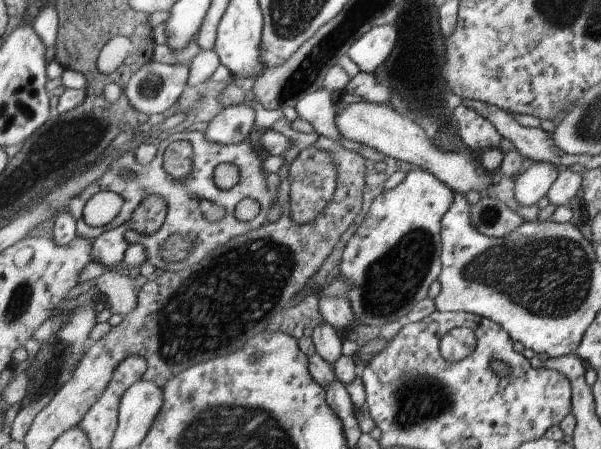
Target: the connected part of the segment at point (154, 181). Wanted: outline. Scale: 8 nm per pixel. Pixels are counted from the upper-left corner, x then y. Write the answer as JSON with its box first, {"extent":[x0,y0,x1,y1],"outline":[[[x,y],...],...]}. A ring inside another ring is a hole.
{"extent":[59,131,279,273],"outline":[[[182,131],[178,133],[172,133],[170,134],[166,139],[162,140],[160,143],[160,146],[158,147],[158,151],[156,152],[155,158],[151,160],[151,162],[148,162],[146,165],[142,165],[136,157],[136,151],[125,151],[120,157],[117,157],[109,166],[108,169],[102,174],[102,177],[100,179],[97,179],[96,181],[93,181],[89,186],[86,186],[78,195],[75,195],[73,198],[70,198],[68,200],[69,203],[67,203],[59,212],[61,213],[69,213],[70,215],[73,215],[76,218],[76,221],[78,222],[78,234],[79,236],[83,237],[84,239],[87,239],[89,242],[91,242],[94,238],[97,238],[100,234],[103,234],[107,230],[114,229],[115,227],[120,227],[124,224],[124,222],[127,222],[129,220],[129,217],[131,216],[131,213],[147,198],[149,195],[156,194],[157,196],[162,196],[163,200],[166,204],[166,215],[163,221],[163,226],[159,228],[159,230],[152,235],[140,235],[137,234],[135,231],[132,230],[126,230],[123,233],[124,239],[128,242],[129,245],[141,245],[143,246],[145,252],[146,252],[146,258],[149,259],[156,268],[162,268],[163,271],[169,271],[172,273],[176,273],[182,269],[185,269],[192,264],[198,263],[202,258],[205,258],[211,251],[215,250],[215,247],[218,247],[219,245],[225,244],[228,240],[231,240],[231,238],[236,237],[237,235],[244,235],[245,233],[248,233],[249,231],[258,229],[261,225],[263,225],[265,222],[267,222],[267,212],[269,212],[269,209],[276,203],[277,197],[277,191],[279,187],[276,190],[270,190],[269,185],[267,185],[267,177],[271,174],[267,170],[263,168],[263,162],[261,161],[261,158],[257,158],[257,151],[253,149],[253,146],[251,145],[251,142],[249,139],[242,140],[240,143],[233,143],[232,145],[220,145],[219,143],[211,143],[206,139],[206,134],[204,132],[200,131]],[[177,141],[189,141],[191,142],[192,146],[198,150],[198,163],[196,167],[192,170],[191,173],[188,174],[188,177],[186,178],[185,182],[182,180],[176,179],[175,177],[172,177],[165,169],[164,169],[164,150],[172,143]],[[228,162],[231,164],[237,164],[237,166],[241,166],[241,162],[251,162],[251,176],[248,176],[246,178],[239,179],[231,188],[227,190],[221,190],[220,188],[217,188],[215,184],[212,183],[212,174],[213,174],[213,168],[216,166],[219,166],[219,164]],[[97,191],[113,191],[117,194],[120,194],[124,198],[124,203],[122,206],[122,209],[120,210],[120,213],[115,217],[115,220],[112,220],[109,222],[109,224],[106,224],[106,226],[102,227],[92,227],[90,224],[87,224],[84,221],[83,213],[84,213],[84,206],[87,200],[91,198]],[[245,196],[259,196],[259,208],[261,208],[261,212],[251,220],[251,222],[245,222],[245,230],[243,230],[243,222],[239,222],[239,220],[235,220],[235,216],[233,216],[233,210],[229,212],[229,224],[227,224],[227,221],[214,221],[209,222],[209,218],[205,216],[205,214],[201,211],[201,200],[209,200],[209,202],[213,202],[213,204],[239,204]],[[171,234],[177,234],[183,235],[183,234],[193,234],[197,240],[196,246],[194,248],[197,248],[196,251],[193,252],[193,254],[190,254],[188,258],[183,259],[179,262],[165,262],[163,260],[161,255],[161,249],[162,245],[167,239],[168,236],[171,236]]]}

